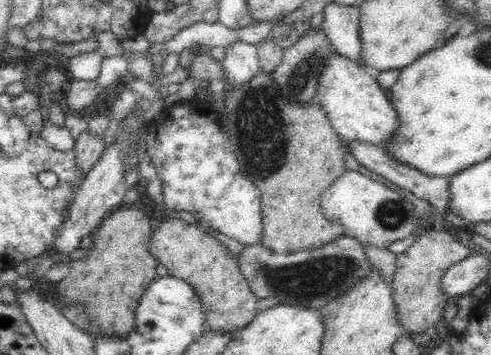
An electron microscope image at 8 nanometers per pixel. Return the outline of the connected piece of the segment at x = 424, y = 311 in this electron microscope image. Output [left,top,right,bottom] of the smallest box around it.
[392,226,471,335]

